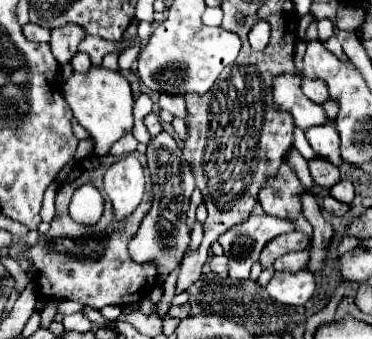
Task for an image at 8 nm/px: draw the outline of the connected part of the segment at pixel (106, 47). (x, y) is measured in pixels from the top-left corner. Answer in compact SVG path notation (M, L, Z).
M87 35L85 39L83 39L83 43L79 45L79 51L85 51L89 57L91 57L91 63L93 65L101 65L101 59L103 59L103 55L107 55L107 53L117 53L117 55L121 55L123 51L127 51L127 49L131 49L131 47L135 47L139 43L139 35L135 35L133 39L129 39L129 41L107 41L107 39L99 39L99 37L91 37L91 35Z

